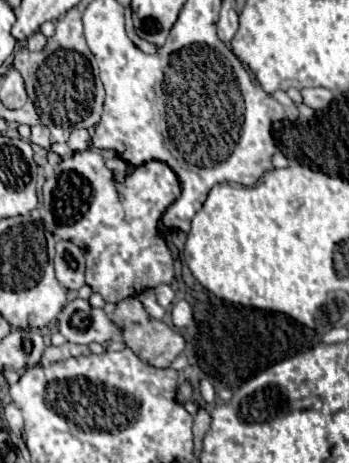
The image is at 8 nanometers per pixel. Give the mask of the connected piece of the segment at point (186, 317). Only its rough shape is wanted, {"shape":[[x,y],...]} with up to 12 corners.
{"shape":[[185,299],[173,305],[173,325],[187,327],[193,321]]}

